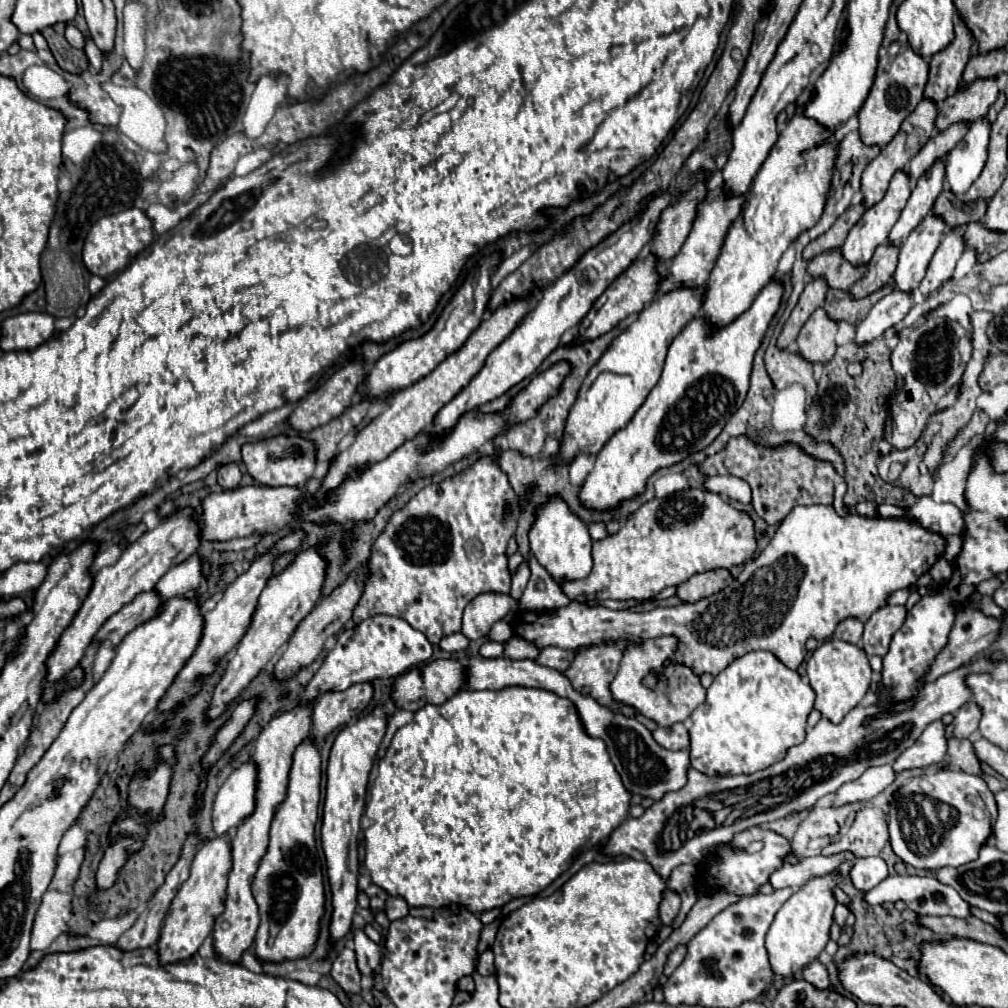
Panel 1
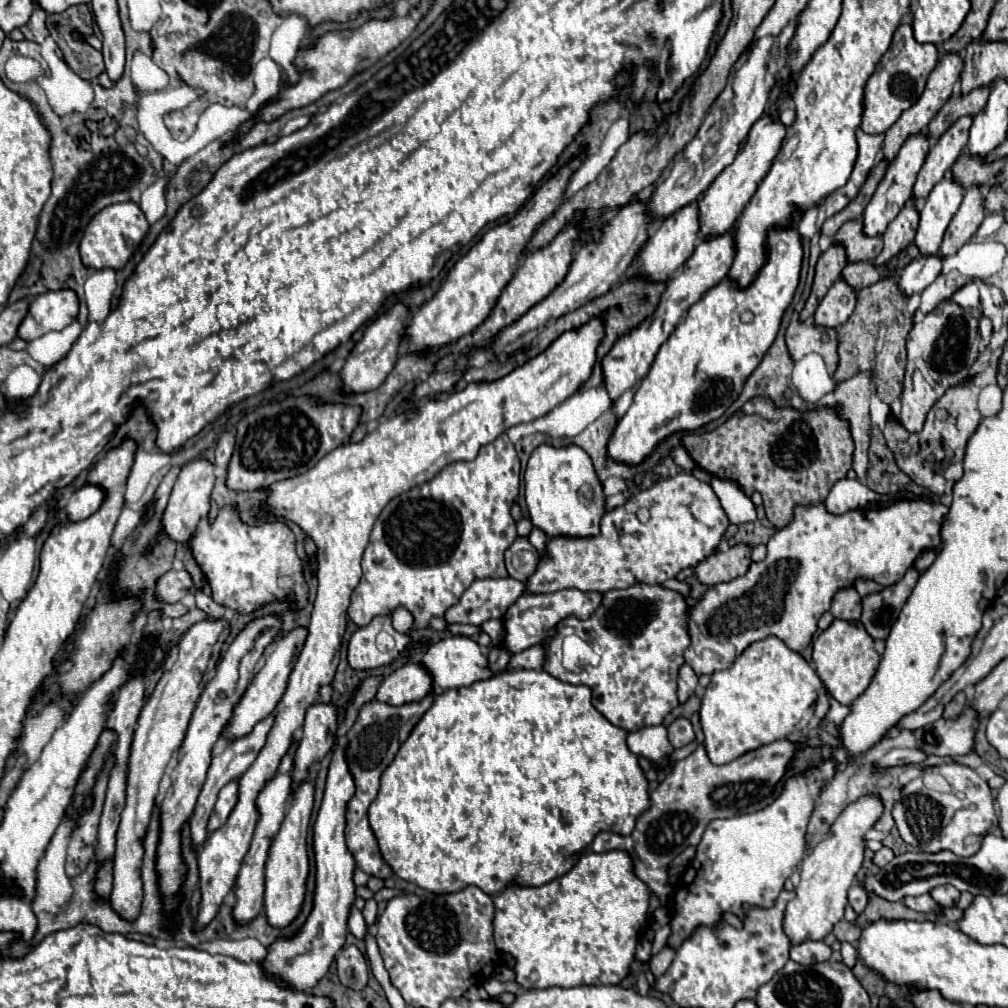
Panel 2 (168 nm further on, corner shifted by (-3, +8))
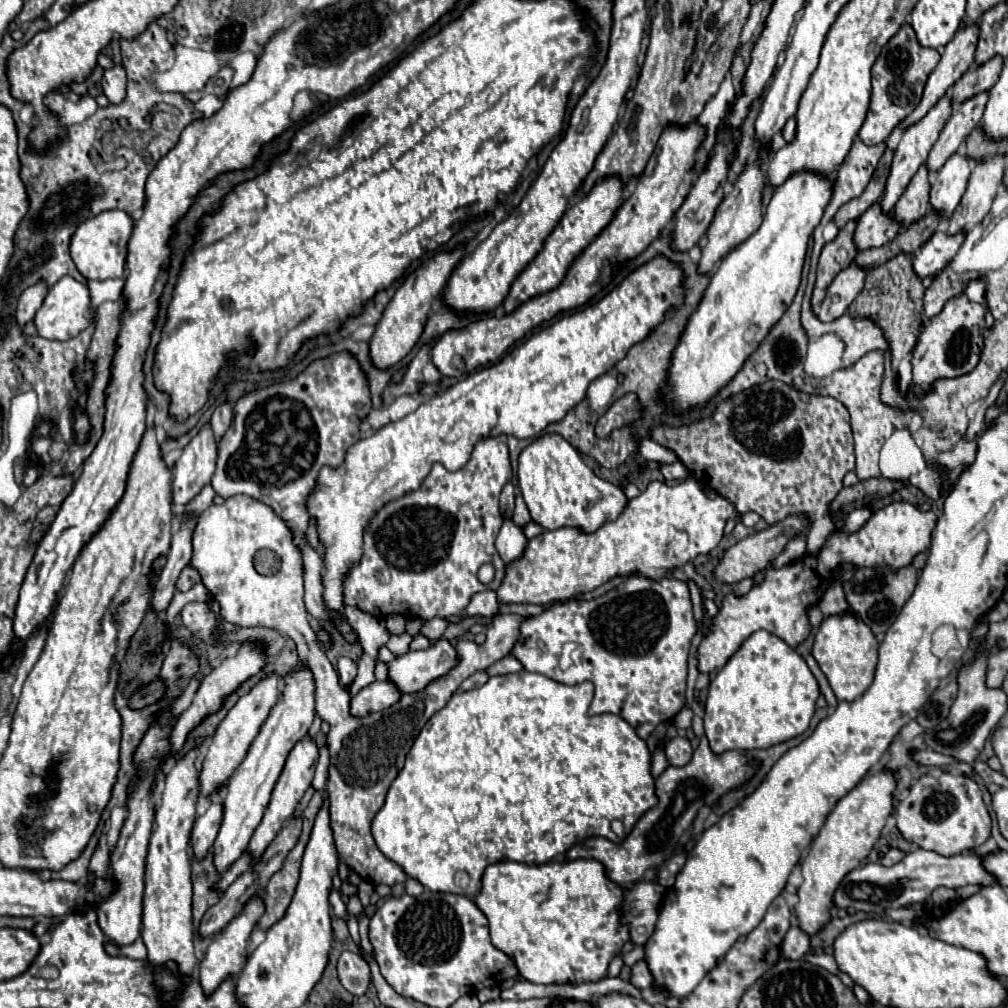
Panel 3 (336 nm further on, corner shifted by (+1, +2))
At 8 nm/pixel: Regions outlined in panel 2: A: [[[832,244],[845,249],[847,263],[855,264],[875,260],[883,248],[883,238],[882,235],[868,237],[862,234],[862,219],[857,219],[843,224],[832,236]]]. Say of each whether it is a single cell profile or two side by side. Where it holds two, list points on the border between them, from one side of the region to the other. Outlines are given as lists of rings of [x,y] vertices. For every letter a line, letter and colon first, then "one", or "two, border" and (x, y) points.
A: one

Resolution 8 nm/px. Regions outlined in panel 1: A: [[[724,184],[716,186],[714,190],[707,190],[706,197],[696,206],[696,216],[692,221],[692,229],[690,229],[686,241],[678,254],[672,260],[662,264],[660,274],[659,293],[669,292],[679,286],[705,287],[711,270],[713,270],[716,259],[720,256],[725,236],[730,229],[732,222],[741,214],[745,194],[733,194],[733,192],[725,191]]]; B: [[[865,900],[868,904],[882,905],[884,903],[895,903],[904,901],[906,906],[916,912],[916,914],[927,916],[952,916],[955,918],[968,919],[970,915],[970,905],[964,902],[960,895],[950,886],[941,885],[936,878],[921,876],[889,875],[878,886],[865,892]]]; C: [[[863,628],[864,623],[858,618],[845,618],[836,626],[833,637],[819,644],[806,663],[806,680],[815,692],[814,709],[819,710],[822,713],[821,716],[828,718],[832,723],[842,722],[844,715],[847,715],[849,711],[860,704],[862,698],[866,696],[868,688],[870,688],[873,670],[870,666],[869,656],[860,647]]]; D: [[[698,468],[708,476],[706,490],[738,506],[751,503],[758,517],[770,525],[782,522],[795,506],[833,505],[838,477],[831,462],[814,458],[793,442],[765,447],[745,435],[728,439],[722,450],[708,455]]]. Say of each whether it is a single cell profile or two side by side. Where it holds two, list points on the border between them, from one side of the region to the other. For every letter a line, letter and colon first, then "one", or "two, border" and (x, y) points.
A: one
B: one
C: two, border (832, 638), (849, 641), (859, 646)
D: two, border (708, 477), (717, 474), (729, 474), (739, 477), (751, 490), (751, 503)

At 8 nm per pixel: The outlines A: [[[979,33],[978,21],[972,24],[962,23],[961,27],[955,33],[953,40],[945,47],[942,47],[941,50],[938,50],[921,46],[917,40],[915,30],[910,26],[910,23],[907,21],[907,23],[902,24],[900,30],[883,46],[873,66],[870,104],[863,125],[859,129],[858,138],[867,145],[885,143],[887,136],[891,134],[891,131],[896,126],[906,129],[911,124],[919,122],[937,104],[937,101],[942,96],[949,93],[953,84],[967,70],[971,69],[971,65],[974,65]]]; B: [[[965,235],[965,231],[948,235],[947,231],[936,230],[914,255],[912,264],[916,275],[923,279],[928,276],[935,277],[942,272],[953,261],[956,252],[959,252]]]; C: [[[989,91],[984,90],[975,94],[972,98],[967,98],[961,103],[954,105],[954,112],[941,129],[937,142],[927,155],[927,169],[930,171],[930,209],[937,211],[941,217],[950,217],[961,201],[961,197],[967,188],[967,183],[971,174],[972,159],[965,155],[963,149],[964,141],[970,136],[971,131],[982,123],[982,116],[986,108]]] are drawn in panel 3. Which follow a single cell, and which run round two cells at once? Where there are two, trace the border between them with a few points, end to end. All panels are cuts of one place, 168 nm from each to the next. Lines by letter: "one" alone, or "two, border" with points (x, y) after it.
A: two, border (940, 50), (940, 58), (928, 75), (918, 103), (898, 125)
B: one
C: two, border (962, 148), (955, 151), (940, 167), (931, 172)

